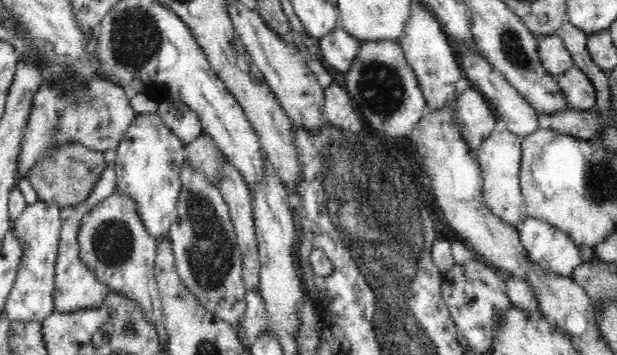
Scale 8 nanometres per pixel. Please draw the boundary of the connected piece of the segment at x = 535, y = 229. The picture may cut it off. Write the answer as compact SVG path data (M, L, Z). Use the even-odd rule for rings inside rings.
M528 217L516 228L528 259L542 269L570 276L581 265L579 247L561 230L546 221Z

